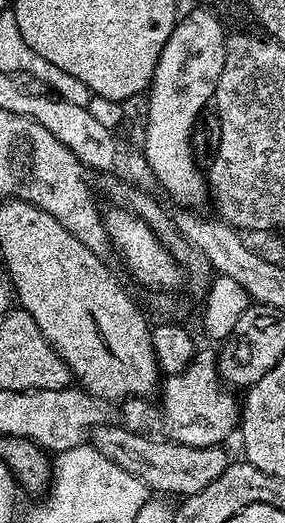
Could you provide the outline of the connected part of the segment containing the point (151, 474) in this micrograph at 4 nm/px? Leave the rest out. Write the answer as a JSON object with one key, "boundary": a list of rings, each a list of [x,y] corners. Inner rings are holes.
{"boundary":[[[121,424],[95,426],[92,445],[100,452],[100,456],[108,456],[108,460],[112,460],[112,464],[120,464],[124,472],[132,472],[136,480],[145,484],[147,491],[158,496],[185,496],[200,492],[200,488],[208,488],[208,484],[212,484],[212,480],[216,480],[216,476],[220,476],[220,472],[224,472],[228,465],[228,457],[221,445],[183,446],[180,442],[137,434]]]}

